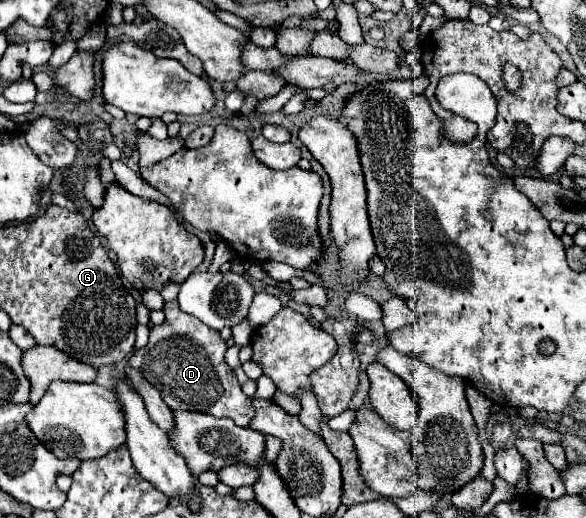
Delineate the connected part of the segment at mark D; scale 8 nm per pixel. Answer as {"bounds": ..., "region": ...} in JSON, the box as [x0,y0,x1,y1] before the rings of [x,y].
{"bounds":[129,301,253,427],"region":[[[169,301],[163,305],[163,313],[165,313],[165,321],[159,327],[151,329],[149,335],[149,343],[135,351],[129,357],[129,363],[139,369],[145,379],[149,379],[159,391],[163,401],[171,407],[171,409],[189,409],[189,411],[199,411],[199,413],[209,413],[215,417],[229,417],[233,419],[237,425],[247,427],[251,417],[253,417],[253,405],[251,399],[241,391],[239,381],[235,377],[235,371],[225,363],[225,351],[227,351],[227,343],[221,337],[219,331],[213,331],[211,327],[205,327],[199,319],[193,319],[191,315],[185,315],[179,307],[177,301]]]}

